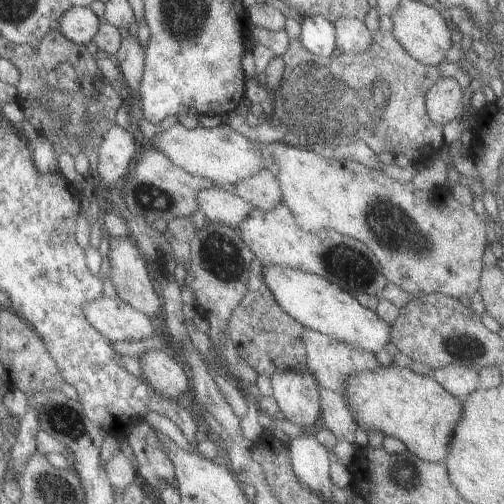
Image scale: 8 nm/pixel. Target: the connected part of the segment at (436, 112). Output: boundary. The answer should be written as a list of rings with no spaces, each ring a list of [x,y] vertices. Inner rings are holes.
[[[439,78],[425,94],[425,110],[427,116],[441,126],[453,118],[461,120],[465,104],[461,100],[459,82],[455,78]]]

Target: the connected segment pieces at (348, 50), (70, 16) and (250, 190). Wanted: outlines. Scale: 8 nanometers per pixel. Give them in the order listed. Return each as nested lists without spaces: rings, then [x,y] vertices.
[[[337,18],[331,22],[335,26],[335,52],[339,54],[357,54],[369,48],[371,30],[363,26],[363,20]]]
[[[83,6],[83,8],[69,8],[67,12],[63,12],[63,16],[59,18],[59,32],[75,42],[75,44],[89,44],[93,40],[93,36],[97,34],[99,26],[101,26],[101,20],[97,14],[93,14],[89,10],[89,6]]]
[[[261,168],[259,172],[255,172],[253,176],[249,176],[245,180],[235,182],[233,190],[235,190],[235,196],[249,202],[253,208],[259,208],[265,212],[281,202],[279,184],[277,184],[275,176],[265,168]]]

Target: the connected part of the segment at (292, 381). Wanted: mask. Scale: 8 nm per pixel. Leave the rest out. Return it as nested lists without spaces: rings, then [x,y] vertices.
[[[275,372],[271,376],[271,392],[273,400],[279,406],[281,420],[289,422],[293,426],[313,426],[313,422],[319,418],[319,384],[309,372]]]

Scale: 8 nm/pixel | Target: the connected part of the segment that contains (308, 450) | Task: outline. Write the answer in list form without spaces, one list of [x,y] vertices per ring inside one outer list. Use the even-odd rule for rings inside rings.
[[[297,436],[287,442],[291,470],[299,484],[307,486],[311,492],[319,494],[323,500],[331,500],[333,482],[329,476],[329,452],[319,446],[317,440],[309,436]]]

